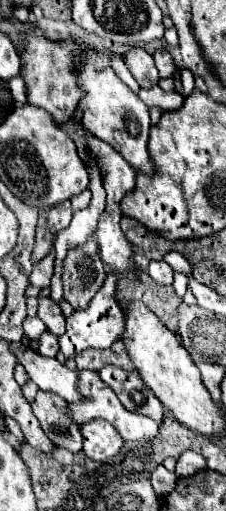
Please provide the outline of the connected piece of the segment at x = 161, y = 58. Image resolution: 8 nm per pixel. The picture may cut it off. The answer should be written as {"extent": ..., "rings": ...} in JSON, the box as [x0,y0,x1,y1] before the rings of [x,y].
{"extent":[154,49,176,77],"rings":[[[156,49],[154,61],[156,61],[156,67],[160,71],[160,77],[170,77],[174,73],[174,69],[176,69],[176,65],[172,61],[172,55],[166,49]]]}

